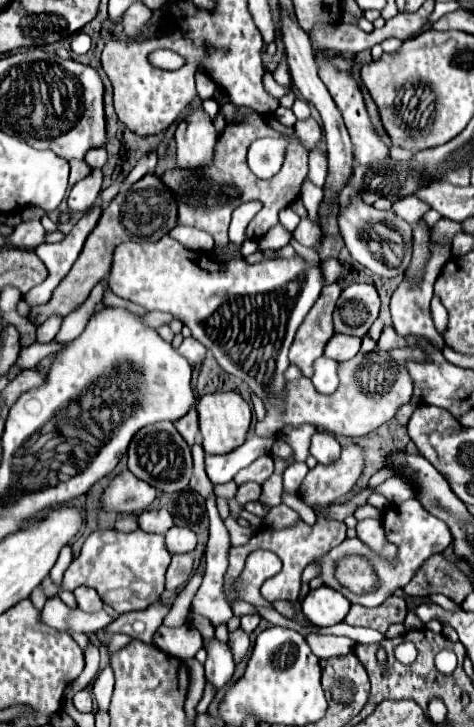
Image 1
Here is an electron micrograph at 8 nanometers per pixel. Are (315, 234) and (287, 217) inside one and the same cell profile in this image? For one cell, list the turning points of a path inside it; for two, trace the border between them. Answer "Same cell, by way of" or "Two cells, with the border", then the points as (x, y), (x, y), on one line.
Two cells, with the border (291, 234), (296, 230), (296, 227), (299, 225), (300, 217)

